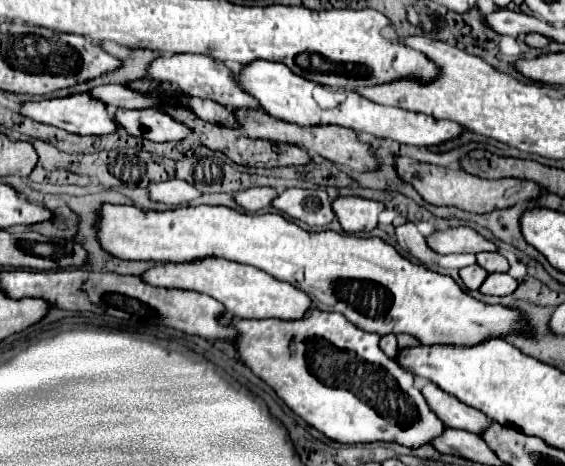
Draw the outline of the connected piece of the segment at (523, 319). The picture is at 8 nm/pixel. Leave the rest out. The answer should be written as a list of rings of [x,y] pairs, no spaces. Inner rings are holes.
[[[105,204],[99,224],[101,246],[123,260],[153,260],[153,262],[195,262],[203,258],[225,258],[231,262],[255,266],[279,280],[293,284],[307,292],[313,304],[323,312],[341,312],[349,322],[361,330],[385,334],[407,332],[427,346],[475,346],[491,338],[505,338],[509,334],[529,334],[529,318],[517,308],[501,304],[485,304],[463,292],[451,278],[427,270],[403,258],[391,244],[381,238],[359,238],[349,234],[307,232],[301,226],[287,222],[279,214],[245,214],[227,206],[179,206],[167,212],[143,212],[133,206]]]

